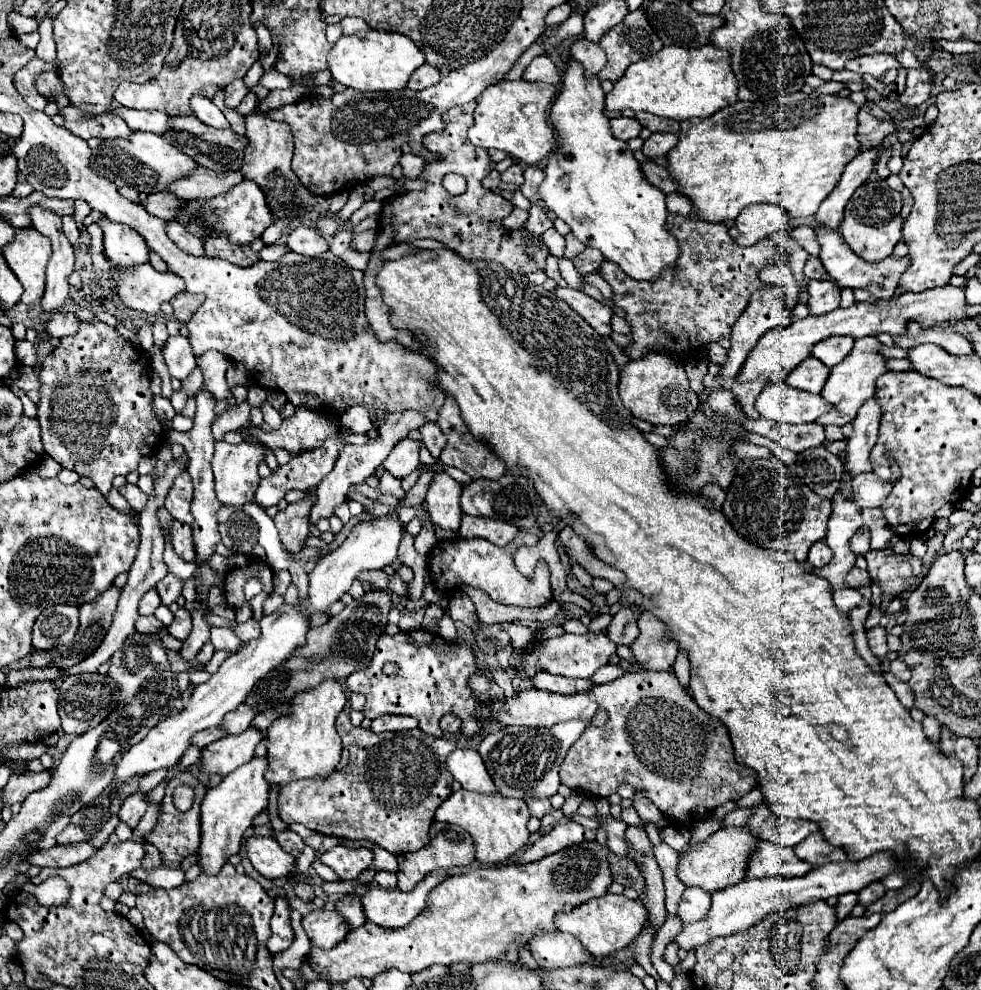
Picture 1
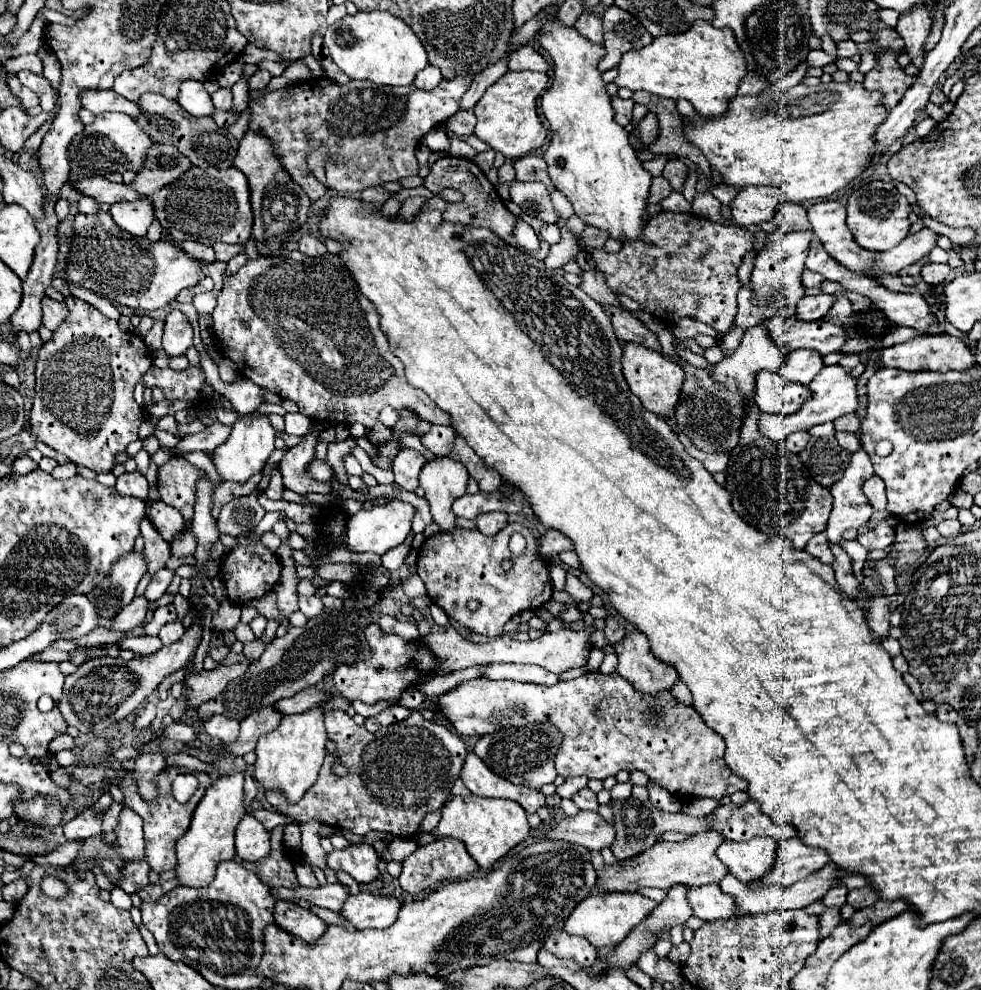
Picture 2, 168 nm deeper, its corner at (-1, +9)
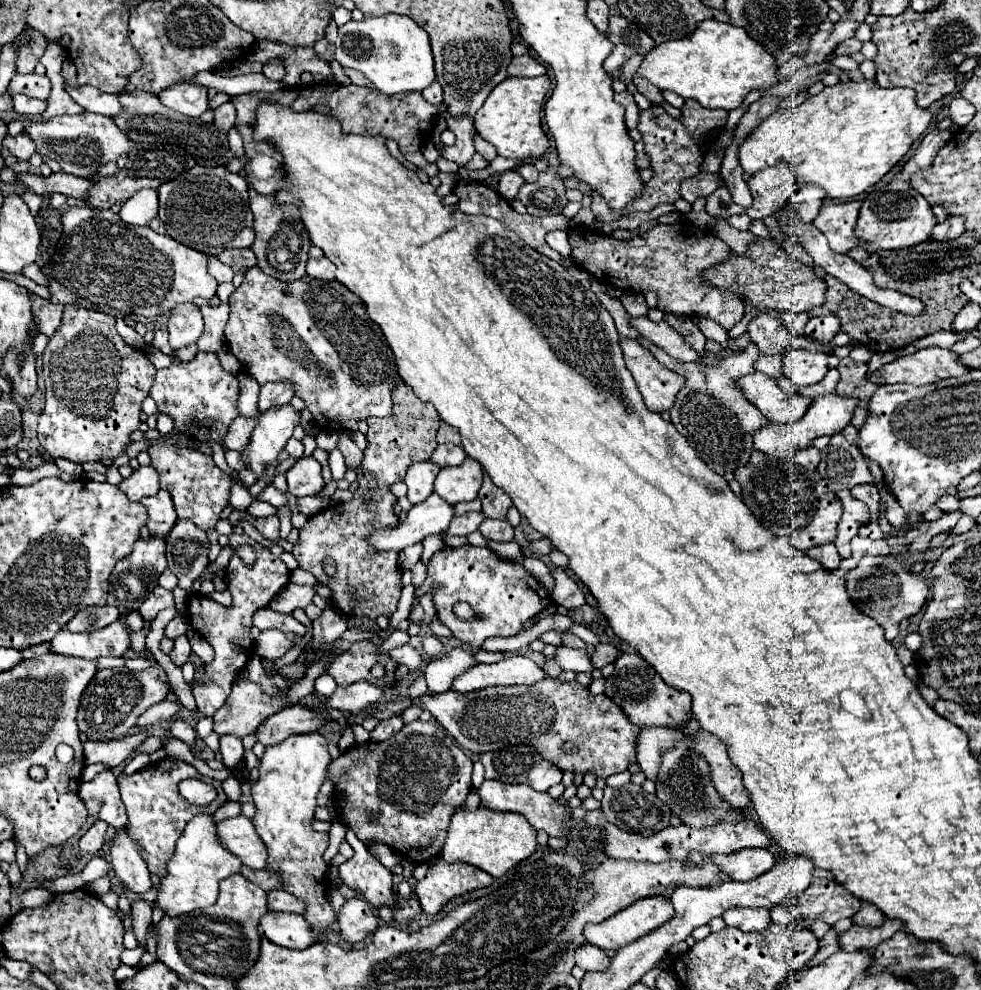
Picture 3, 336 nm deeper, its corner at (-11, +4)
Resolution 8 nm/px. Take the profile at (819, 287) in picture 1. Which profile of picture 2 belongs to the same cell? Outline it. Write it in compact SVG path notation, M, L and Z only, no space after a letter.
M817 295L817 297L803 297L799 303L797 303L797 313L795 317L801 319L801 321L819 321L821 317L827 315L827 311L831 309L831 305L835 303L835 297L833 295Z

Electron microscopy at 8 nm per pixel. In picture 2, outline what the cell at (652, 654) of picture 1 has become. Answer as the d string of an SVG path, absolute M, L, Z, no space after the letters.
M627 633L619 643L615 643L613 649L619 659L615 673L633 683L637 691L645 695L657 695L661 691L669 691L675 685L675 669L661 663L651 653L649 641L643 633Z

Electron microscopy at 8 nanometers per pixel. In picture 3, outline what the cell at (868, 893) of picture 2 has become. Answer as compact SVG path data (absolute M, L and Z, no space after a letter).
M863 902L861 910L853 916L853 922L855 924L861 924L861 926L879 926L881 922L885 920L885 916L881 914L881 910L871 904L871 902Z

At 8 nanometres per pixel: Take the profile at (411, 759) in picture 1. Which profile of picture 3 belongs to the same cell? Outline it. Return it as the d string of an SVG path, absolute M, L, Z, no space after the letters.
M415 720L387 742L361 742L329 764L337 814L361 842L383 842L415 864L441 854L451 816L471 792L471 758L435 720Z

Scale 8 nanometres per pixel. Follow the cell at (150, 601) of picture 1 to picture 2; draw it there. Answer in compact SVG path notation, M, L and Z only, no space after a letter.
M137 597L125 609L121 609L121 613L117 613L113 617L113 625L109 629L117 631L117 633L129 633L137 625L143 623L145 615L147 615L147 599L145 597Z

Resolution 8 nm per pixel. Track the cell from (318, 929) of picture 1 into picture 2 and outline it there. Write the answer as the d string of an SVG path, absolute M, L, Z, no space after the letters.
M277 901L275 903L273 923L279 929L287 931L289 935L299 937L307 943L317 941L327 929L327 925L315 913L299 907L297 903L291 903L291 901Z

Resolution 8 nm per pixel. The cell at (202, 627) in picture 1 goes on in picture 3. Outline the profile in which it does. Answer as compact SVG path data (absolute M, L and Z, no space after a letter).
M159 662L145 670L129 670L129 668L107 668L97 670L97 674L87 684L81 704L77 710L77 726L81 732L87 734L89 740L117 740L125 738L133 732L137 718L151 706L163 702L169 694L169 680L167 672Z

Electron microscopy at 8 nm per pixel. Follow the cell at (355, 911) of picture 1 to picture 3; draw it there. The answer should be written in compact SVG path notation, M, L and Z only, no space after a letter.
M271 890L267 892L267 898L269 898L269 910L275 910L275 912L303 914L307 908L307 904L301 898L295 898L285 890Z

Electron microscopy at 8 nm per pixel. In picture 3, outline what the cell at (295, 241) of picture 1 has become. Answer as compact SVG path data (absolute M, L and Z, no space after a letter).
M321 256L321 258L309 258L309 262L307 262L307 274L313 276L313 278L319 278L319 280L333 280L335 278L335 266L325 256Z

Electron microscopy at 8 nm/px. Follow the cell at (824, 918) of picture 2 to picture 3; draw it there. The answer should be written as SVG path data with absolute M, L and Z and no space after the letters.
M829 928L829 932L819 940L819 954L815 956L815 962L809 962L809 966L817 966L821 964L825 958L829 958L835 950L839 950L839 932L835 928Z

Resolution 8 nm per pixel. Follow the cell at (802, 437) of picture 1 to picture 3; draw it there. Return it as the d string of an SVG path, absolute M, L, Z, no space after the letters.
M807 446L807 448L803 448L795 454L795 462L801 464L803 468L807 468L807 470L815 470L817 464L819 464L819 458L821 458L819 450L813 448L813 446Z

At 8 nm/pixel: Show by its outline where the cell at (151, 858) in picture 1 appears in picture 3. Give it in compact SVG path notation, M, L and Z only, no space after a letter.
M135 898L131 902L131 914L133 914L133 928L135 928L135 936L139 940L139 944L145 944L147 938L147 928L151 924L151 902L143 900L143 898Z

